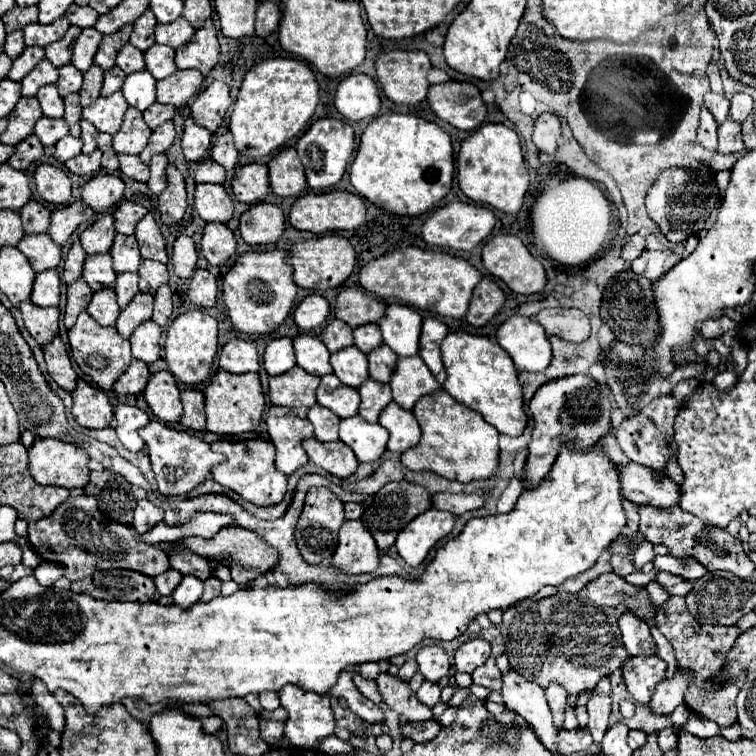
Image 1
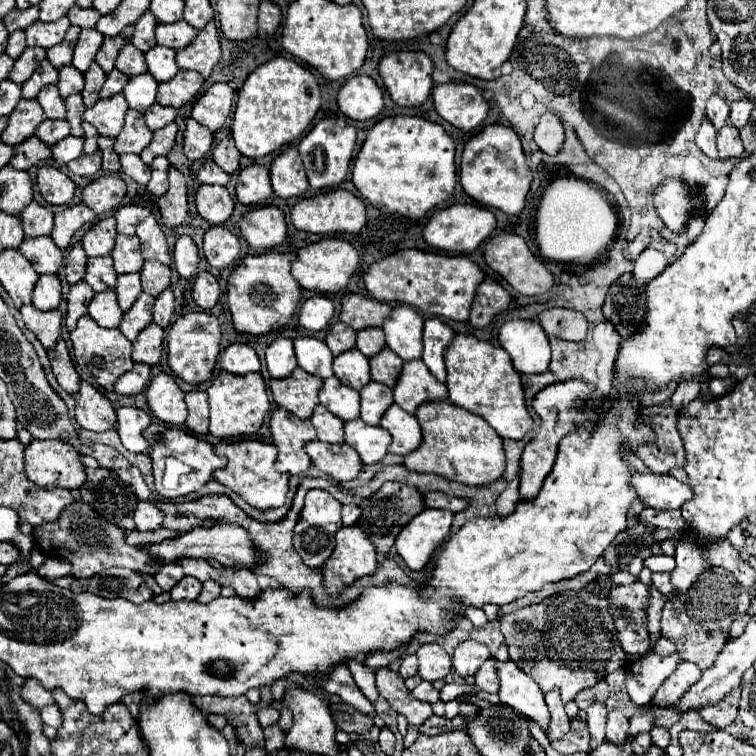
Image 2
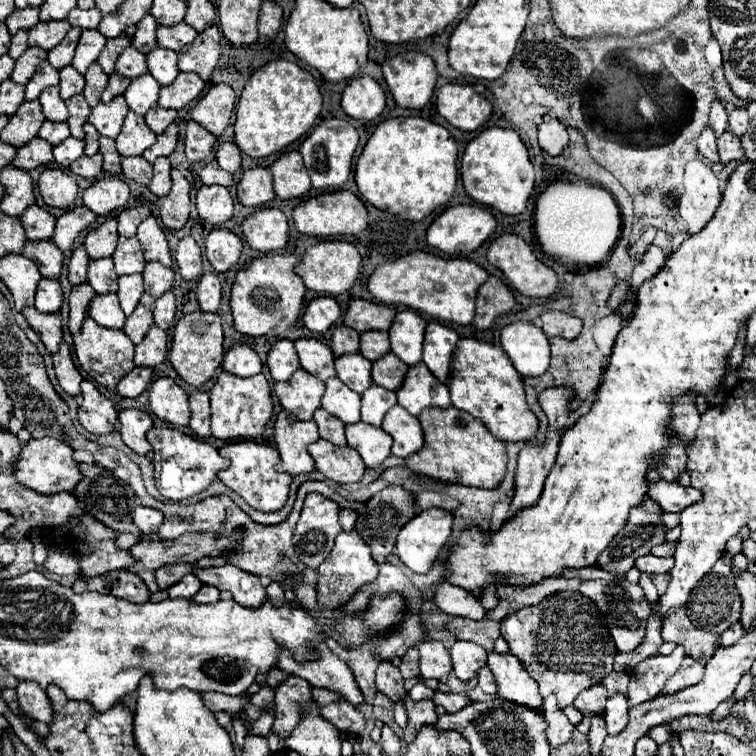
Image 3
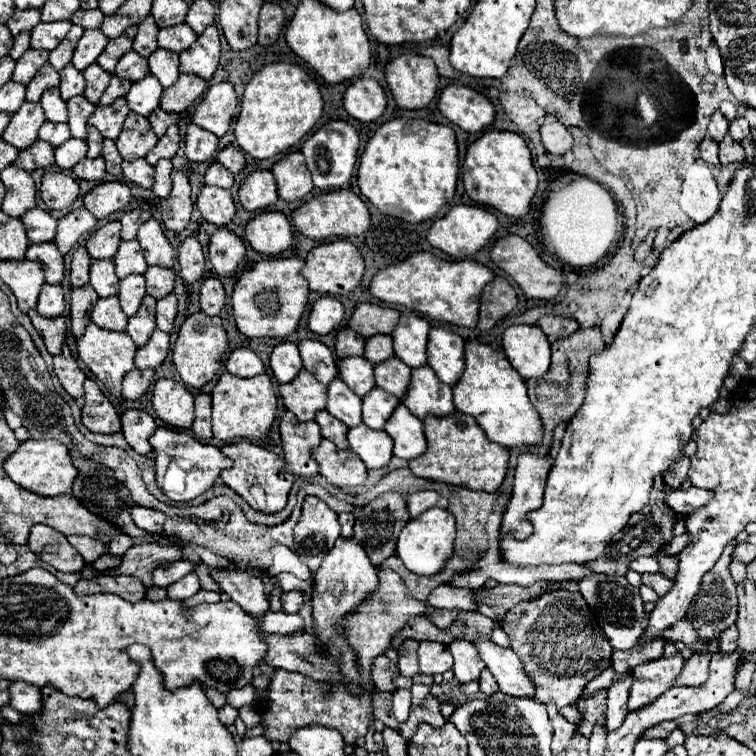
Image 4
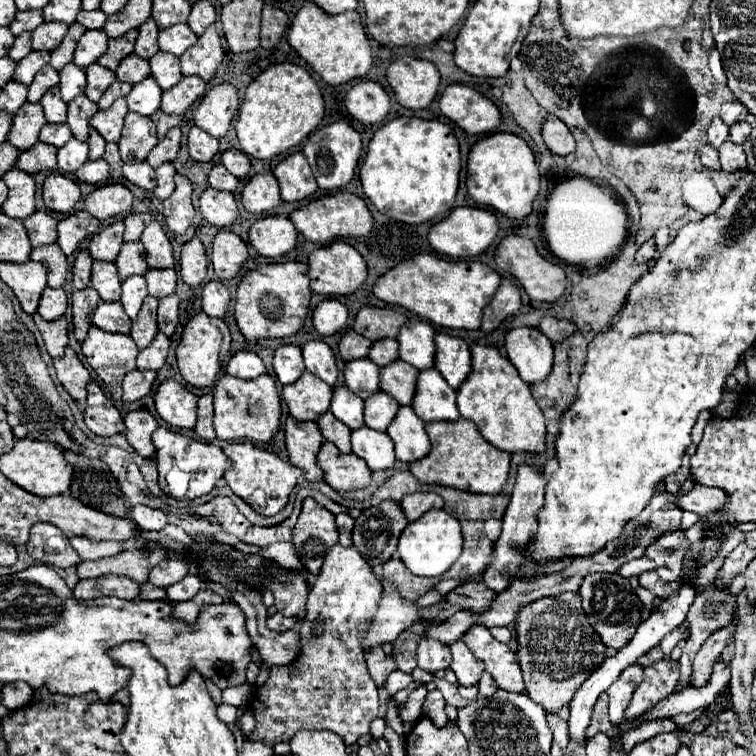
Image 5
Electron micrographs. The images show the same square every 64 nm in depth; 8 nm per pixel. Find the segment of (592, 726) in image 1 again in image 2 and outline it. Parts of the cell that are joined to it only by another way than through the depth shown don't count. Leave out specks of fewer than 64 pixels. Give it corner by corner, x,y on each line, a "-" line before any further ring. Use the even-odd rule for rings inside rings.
594,702
588,710
588,730
590,730
590,748
598,748
604,742
604,728
606,728
606,718
608,718
608,710
606,704
602,702

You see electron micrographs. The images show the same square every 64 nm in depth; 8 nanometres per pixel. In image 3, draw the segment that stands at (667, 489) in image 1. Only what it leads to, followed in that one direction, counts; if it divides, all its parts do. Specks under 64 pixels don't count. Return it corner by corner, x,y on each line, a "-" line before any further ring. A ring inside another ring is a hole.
648,480
646,494
664,512
682,512
684,508
688,508
700,500
700,492
696,492
696,488
692,488
692,486
686,488
676,482
666,482
666,480
658,480
658,482

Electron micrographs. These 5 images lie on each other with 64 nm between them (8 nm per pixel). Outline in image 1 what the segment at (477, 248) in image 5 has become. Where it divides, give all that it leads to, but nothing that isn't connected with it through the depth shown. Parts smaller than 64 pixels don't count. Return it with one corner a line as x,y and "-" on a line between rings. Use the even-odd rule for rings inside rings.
450,202
436,212
424,222
422,226
422,238
428,246
440,246
440,248
452,248
452,250
472,250
476,248
482,240
488,238
488,234
494,228
494,214
486,206
478,204
464,204
464,202

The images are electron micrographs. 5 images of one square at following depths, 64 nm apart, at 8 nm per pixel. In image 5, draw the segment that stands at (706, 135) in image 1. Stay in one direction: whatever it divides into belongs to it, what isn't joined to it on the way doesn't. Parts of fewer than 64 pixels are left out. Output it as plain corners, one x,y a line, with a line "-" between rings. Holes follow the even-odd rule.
710,144
700,146
698,156
700,156
700,160
702,160
702,164
704,164
706,168
710,168
710,170
720,170
720,162
718,162
718,150
716,150
714,146
710,146

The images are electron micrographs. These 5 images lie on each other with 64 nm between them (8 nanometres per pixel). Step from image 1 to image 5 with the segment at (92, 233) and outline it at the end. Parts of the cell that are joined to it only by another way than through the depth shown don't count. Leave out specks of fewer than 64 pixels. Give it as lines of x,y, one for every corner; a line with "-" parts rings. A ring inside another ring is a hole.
122,220
102,228
98,234
94,234
94,238
90,240
90,246
88,246
88,252
94,260
108,260
108,262
114,262
118,252
120,252
120,246
122,246
122,232
124,232
124,224

